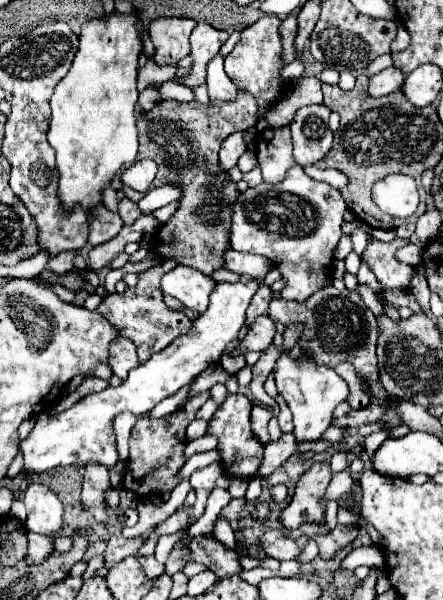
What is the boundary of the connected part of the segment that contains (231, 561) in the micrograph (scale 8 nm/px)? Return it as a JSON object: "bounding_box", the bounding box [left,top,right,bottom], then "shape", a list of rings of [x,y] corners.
{"bounding_box":[171,537,241,577],"shape":[[[197,537],[191,541],[189,547],[183,545],[183,541],[179,541],[171,553],[171,559],[193,559],[199,563],[207,563],[209,569],[219,577],[233,577],[241,573],[241,565],[239,565],[239,555],[237,551],[231,551],[227,547],[223,547],[219,541],[215,539],[207,539],[207,537]]]}

